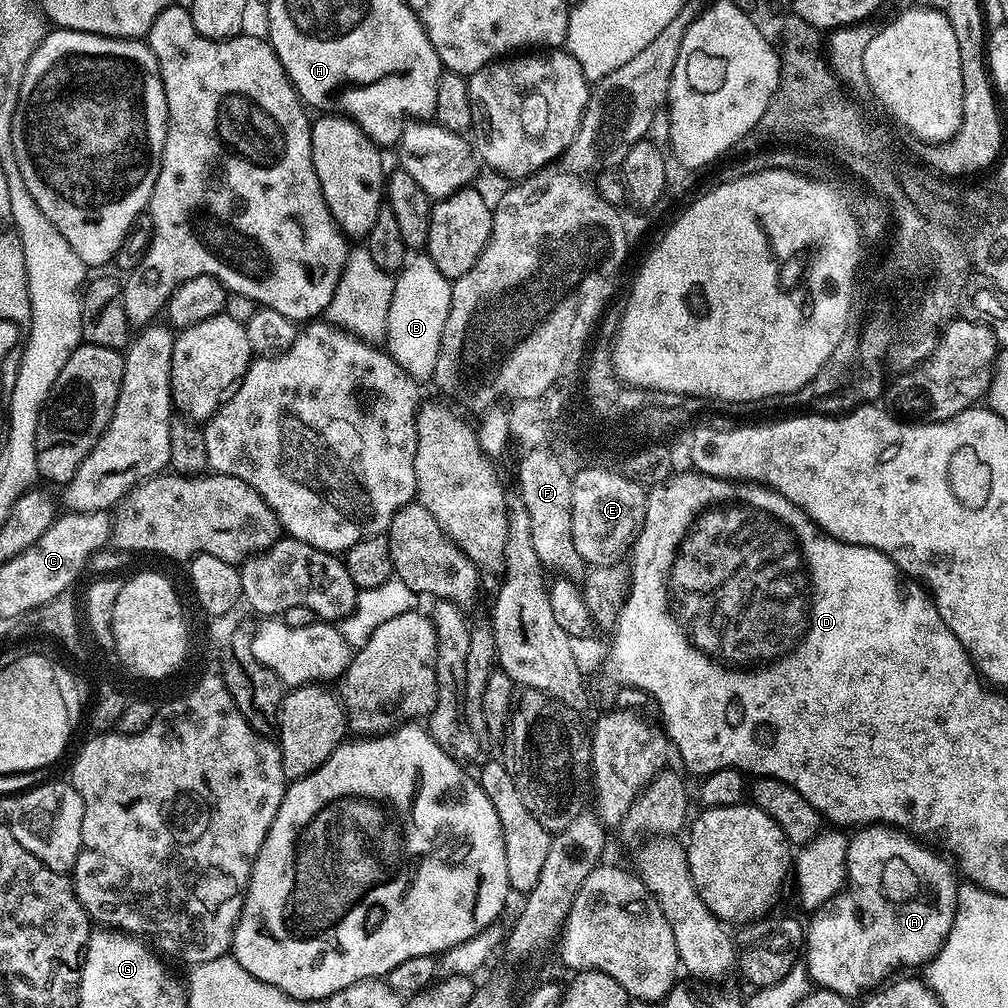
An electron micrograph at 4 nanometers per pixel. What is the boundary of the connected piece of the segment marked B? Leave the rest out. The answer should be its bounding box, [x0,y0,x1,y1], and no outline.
[386,250,453,381]

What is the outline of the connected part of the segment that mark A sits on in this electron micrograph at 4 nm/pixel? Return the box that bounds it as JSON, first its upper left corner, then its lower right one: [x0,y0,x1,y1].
[806,824,958,998]

